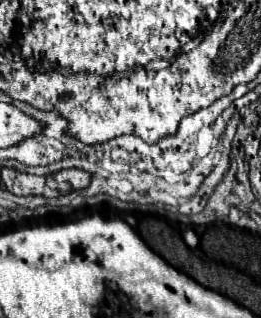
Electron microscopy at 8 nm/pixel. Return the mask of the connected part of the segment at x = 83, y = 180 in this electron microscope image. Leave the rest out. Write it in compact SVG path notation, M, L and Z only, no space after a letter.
M63 169L59 175L61 175L59 181L71 183L73 189L85 189L91 181L91 175L87 171L81 171L81 169Z

